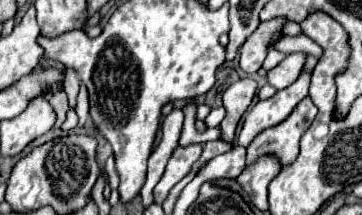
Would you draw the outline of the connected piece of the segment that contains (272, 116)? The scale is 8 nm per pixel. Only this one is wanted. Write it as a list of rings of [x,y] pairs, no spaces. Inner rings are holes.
[[[302,71],[296,83],[292,83],[284,91],[276,91],[270,99],[258,101],[244,117],[244,127],[238,135],[238,145],[248,147],[258,133],[282,123],[294,111],[294,107],[308,95],[308,87],[310,73]]]

